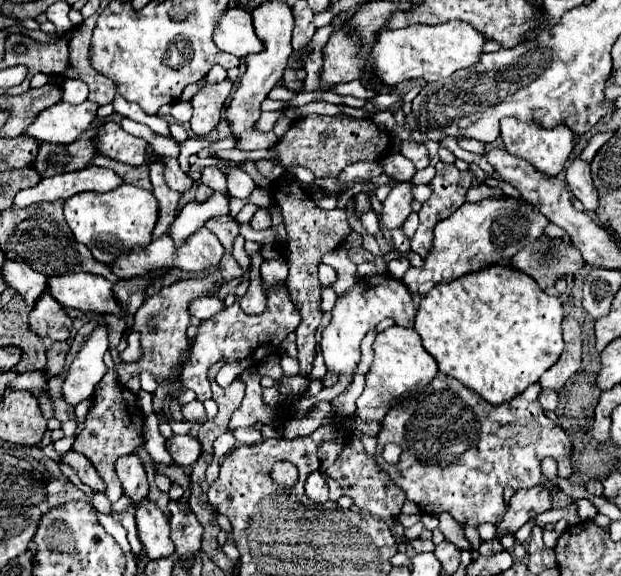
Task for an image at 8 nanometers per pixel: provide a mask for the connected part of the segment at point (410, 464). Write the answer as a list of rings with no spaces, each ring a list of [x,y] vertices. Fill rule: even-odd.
[[[437,373],[423,393],[407,399],[407,403],[399,403],[387,413],[381,423],[381,433],[377,435],[375,459],[421,513],[449,513],[459,525],[473,527],[481,523],[499,523],[505,515],[503,491],[507,487],[517,491],[541,485],[551,491],[551,497],[557,495],[557,483],[541,473],[541,461],[545,457],[557,461],[559,477],[571,477],[573,473],[571,439],[557,423],[543,415],[539,391],[541,385],[535,383],[511,401],[491,405],[453,377]],[[435,381],[449,381],[449,391],[435,391]],[[443,393],[451,393],[449,407],[441,407],[445,403],[441,401]],[[387,443],[399,443],[403,447],[397,465],[389,465],[381,457]]]

